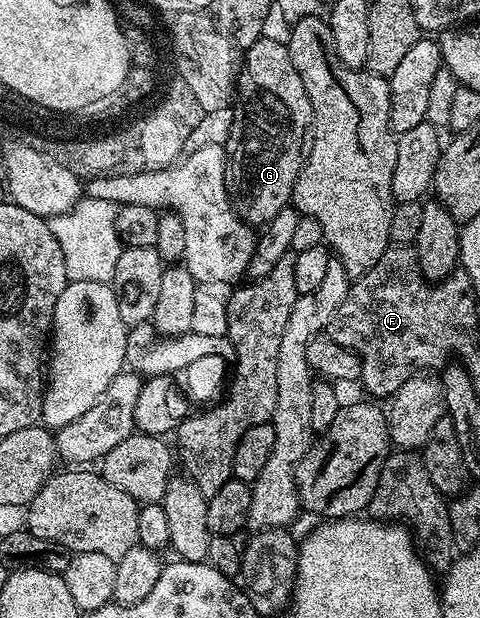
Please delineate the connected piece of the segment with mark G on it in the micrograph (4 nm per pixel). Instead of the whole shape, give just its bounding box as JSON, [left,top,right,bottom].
[226,35,314,227]

